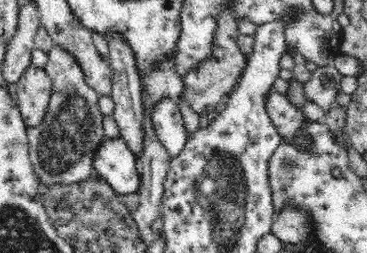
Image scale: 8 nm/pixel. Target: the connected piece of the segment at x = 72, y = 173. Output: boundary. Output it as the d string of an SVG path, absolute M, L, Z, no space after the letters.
M57 45L48 52L45 71L52 80L51 100L43 122L26 130L30 159L44 188L82 183L89 180L95 150L105 139L101 125L104 114L98 106L99 94L85 82L83 69L75 57Z

